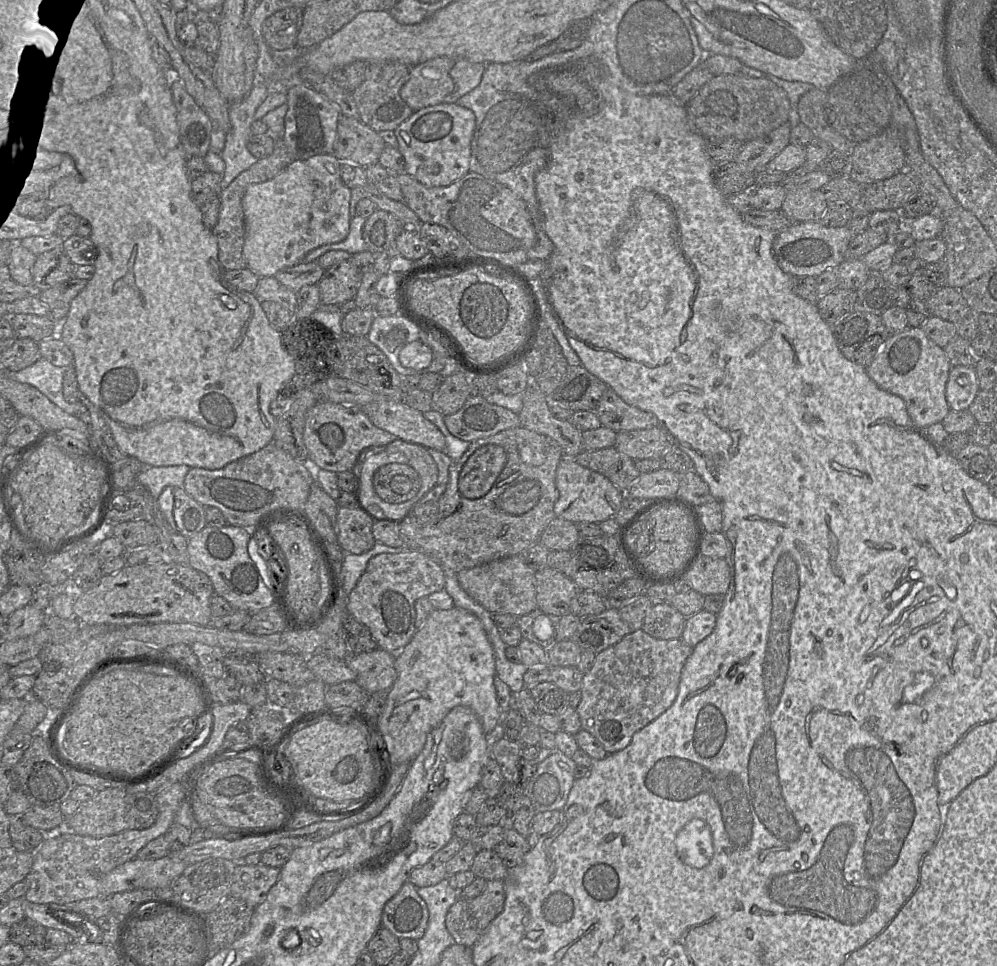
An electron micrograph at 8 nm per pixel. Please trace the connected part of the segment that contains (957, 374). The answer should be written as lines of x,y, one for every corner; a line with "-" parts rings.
951,367
946,383
946,400
951,410
968,410
979,390
975,367

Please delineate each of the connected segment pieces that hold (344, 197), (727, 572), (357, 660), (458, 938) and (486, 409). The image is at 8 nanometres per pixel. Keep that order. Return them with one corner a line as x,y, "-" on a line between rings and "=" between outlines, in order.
321,154
292,161
275,177
250,184
242,198
245,239
243,256
247,268
261,277
274,276
278,271
299,264
313,249
343,241
349,234
351,189
342,181
341,161
334,154
=
702,555
686,576
693,590
702,596
727,593
730,587
731,570
726,558
711,558
=
380,648
352,655
344,662
354,672
355,682
370,695
388,692
397,678
395,656
=
487,881
484,891
472,899
459,898
446,915
446,927
455,943
472,947
490,923
502,912
504,882
=
481,396
469,397
456,413
444,416
444,423
453,436
467,442
473,442
477,439
521,426
518,414
513,413
509,409
489,403

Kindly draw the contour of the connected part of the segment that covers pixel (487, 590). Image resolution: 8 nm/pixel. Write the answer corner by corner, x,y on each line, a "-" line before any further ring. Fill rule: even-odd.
521,555
506,557
480,566
462,570
457,573
460,587
478,604
491,614
510,614
520,617
537,608
535,594
535,570
530,568

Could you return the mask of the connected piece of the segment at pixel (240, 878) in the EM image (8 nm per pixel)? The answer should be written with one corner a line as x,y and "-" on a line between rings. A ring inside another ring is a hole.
263,863
255,866
238,864
233,874
230,896
255,909
265,901
279,874
280,868
266,866

